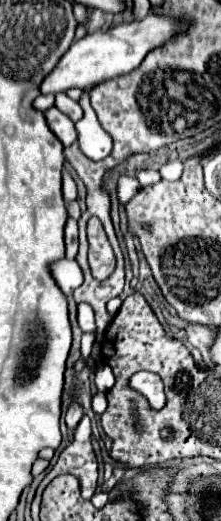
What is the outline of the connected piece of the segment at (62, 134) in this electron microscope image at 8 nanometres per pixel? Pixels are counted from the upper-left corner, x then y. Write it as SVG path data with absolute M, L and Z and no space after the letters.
M56 106L48 108L48 110L44 112L44 118L46 118L50 130L56 134L56 138L58 138L64 146L70 146L72 142L76 142L74 122L72 122L66 114L62 114Z

